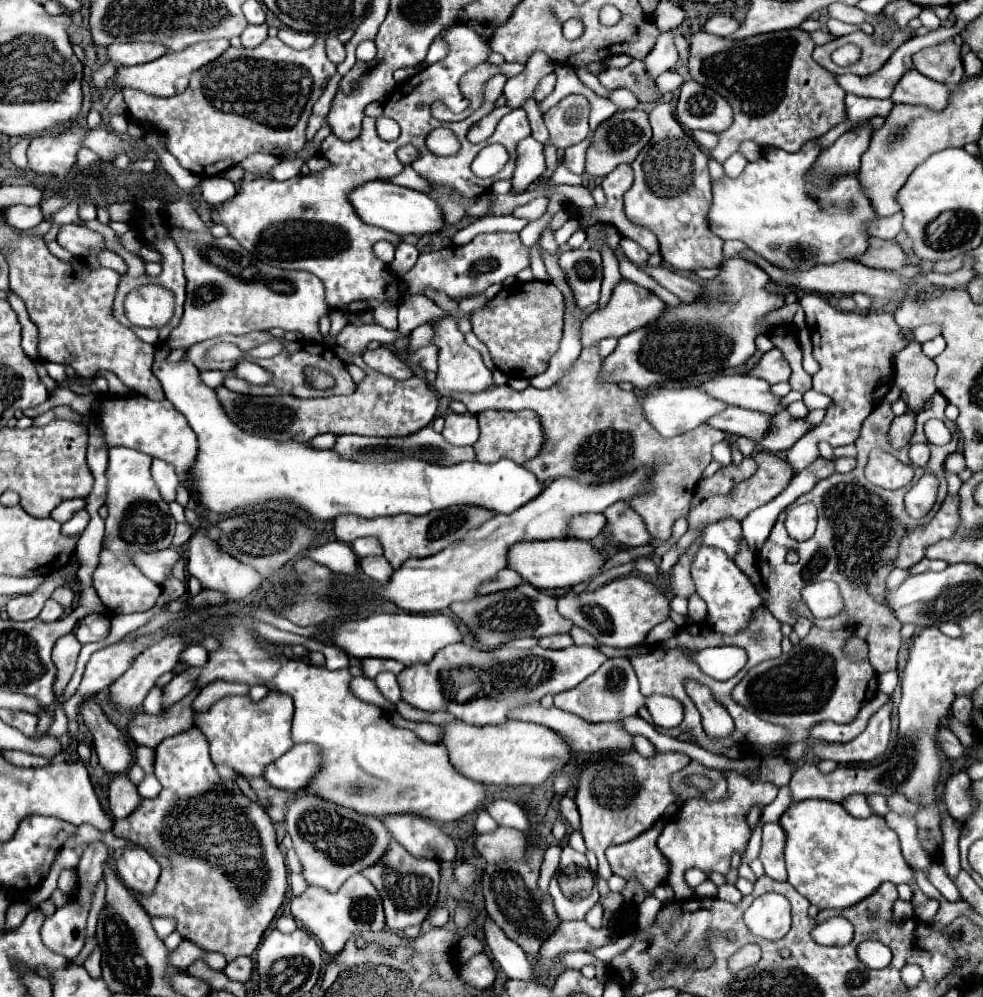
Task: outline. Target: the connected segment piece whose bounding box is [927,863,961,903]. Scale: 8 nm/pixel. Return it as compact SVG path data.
M933 863L933 867L929 869L929 875L927 875L927 877L929 877L929 881L939 889L939 893L941 893L947 901L951 901L951 903L961 901L961 895L957 895L955 883L945 875L941 863Z

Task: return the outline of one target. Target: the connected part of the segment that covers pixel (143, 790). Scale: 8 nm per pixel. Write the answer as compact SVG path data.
M149 773L149 775L143 777L143 781L137 785L137 789L139 789L139 795L141 795L141 797L153 799L153 797L159 795L159 791L161 791L161 783L157 781L157 777L155 777L153 773Z

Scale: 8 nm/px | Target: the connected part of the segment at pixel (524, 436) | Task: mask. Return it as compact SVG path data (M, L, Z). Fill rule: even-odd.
M481 411L477 415L481 435L477 439L475 453L481 463L495 463L501 457L513 459L515 463L525 463L535 457L543 445L543 433L539 425L539 417L533 411Z

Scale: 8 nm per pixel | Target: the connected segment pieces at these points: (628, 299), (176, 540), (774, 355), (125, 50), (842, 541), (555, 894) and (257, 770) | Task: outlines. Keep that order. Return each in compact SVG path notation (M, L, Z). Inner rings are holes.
M621 279L613 293L611 293L611 299L605 307L597 309L595 313L591 313L583 325L581 325L581 331L583 331L583 337L581 337L581 343L583 347L591 347L593 343L599 343L601 339L605 337L623 337L627 335L629 331L641 327L641 325L647 325L651 321L655 321L659 317L659 313L663 313L663 307L655 307L655 297L645 289L645 287L639 287L637 283L633 281L627 281L627 279Z
M179 523L175 537L173 537L173 547L183 547L189 541L191 535L193 535L193 527L187 525L187 523Z
M771 349L769 353L765 353L761 357L761 361L751 371L747 371L747 375L765 379L767 383L773 385L773 383L789 381L791 369L789 369L789 363L785 361L785 357L781 359L781 351L779 349Z
M123 43L123 45L109 45L107 47L111 61L121 65L139 65L149 63L165 55L165 47L159 43Z
M935 393L933 395L933 407L931 409L923 409L919 411L917 415L917 429L913 433L913 443L919 441L919 443L927 443L931 447L931 459L929 459L929 465L927 467L913 467L915 471L915 477L911 479L909 485L901 487L901 489L895 489L895 491L883 491L883 489L877 489L873 487L865 475L863 475L863 467L867 463L867 453L873 449L873 447L881 447L885 449L887 453L891 455L899 455L901 463L907 463L909 465L909 459L907 459L907 451L897 451L891 447L891 443L887 441L887 435L883 433L885 429L885 413L893 413L891 411L891 405L889 403L881 403L879 407L873 409L873 413L865 419L863 427L861 427L861 433L859 433L859 439L855 441L855 447L857 447L857 467L851 471L851 473L833 473L821 481L817 481L817 485L801 495L797 501L787 507L769 539L763 543L763 547L759 549L757 553L757 567L759 567L759 573L761 573L761 579L763 583L767 585L767 591L771 593L771 605L769 605L769 611L783 623L789 623L789 625L795 625L795 619L799 615L807 617L811 623L817 623L819 627L839 627L841 623L847 623L849 617L855 617L857 623L865 623L871 627L871 633L867 635L867 645L869 645L869 659L871 659L871 665L877 673L885 673L889 669L895 669L897 667L897 653L901 649L901 637L899 637L899 629L901 629L901 623L893 617L893 613L889 611L889 607L883 603L883 595L885 595L885 577L887 573L893 569L891 563L897 555L897 547L899 547L899 539L905 535L905 531L917 527L917 525L923 525L927 523L935 511L931 511L931 515L925 515L923 519L913 519L909 517L905 505L903 505L903 497L905 493L925 475L925 471L933 471L939 479L939 495L937 495L937 503L935 503L935 509L941 505L941 501L945 499L945 493L947 493L947 483L945 483L945 477L943 477L943 461L949 453L955 451L957 447L957 427L955 423L947 421L947 427L951 429L953 433L953 439L951 443L947 445L931 445L925 435L923 435L923 423L937 417L937 419L943 419L943 411L947 407L947 399L941 395L941 393ZM805 501L811 501L815 503L815 507L819 509L819 523L817 523L817 531L815 535L809 539L809 541L803 541L803 543L795 543L789 539L785 528L786 514L792 507L801 505ZM793 549L799 553L799 561L795 565L789 565L785 561L785 555L787 551ZM823 579L831 579L839 585L839 591L841 591L841 597L843 597L843 611L837 615L837 617L827 617L827 619L817 619L813 615L805 615L805 605L801 603L801 595L799 591L809 585L809 581L823 581Z
M553 877L549 883L549 895L553 899L557 917L561 921L583 921L585 913L597 903L597 893L591 893L587 899L579 899L579 901L567 899L557 885L557 877Z
M267 693L265 699L253 703L245 697L225 697L209 711L195 715L195 725L203 731L211 745L213 763L229 765L243 777L261 777L263 769L293 747L289 737L293 719L293 701L283 693Z

